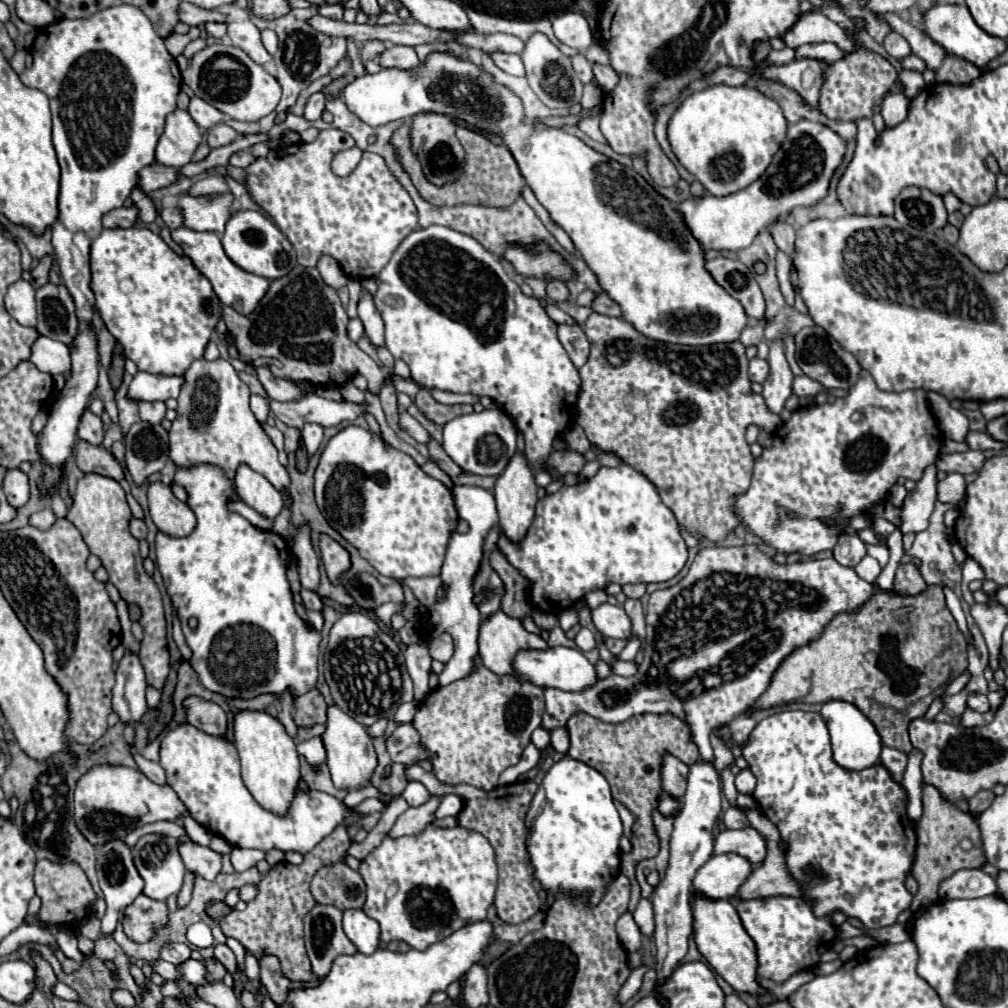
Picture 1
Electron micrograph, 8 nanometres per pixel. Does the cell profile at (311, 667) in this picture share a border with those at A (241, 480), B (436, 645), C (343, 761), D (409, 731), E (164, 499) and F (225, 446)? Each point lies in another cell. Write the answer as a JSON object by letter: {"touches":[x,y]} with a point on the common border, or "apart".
{"A":{"touches":[234,489]},"B":"apart","C":"apart","D":"apart","E":{"touches":[186,535]},"F":{"touches":[211,465]}}

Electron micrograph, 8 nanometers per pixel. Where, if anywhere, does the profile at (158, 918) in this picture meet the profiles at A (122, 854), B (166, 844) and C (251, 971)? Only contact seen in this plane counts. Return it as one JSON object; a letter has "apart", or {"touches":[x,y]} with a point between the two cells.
{"A":{"touches":[129,904]},"B":{"touches":[152,898]},"C":"apart"}

